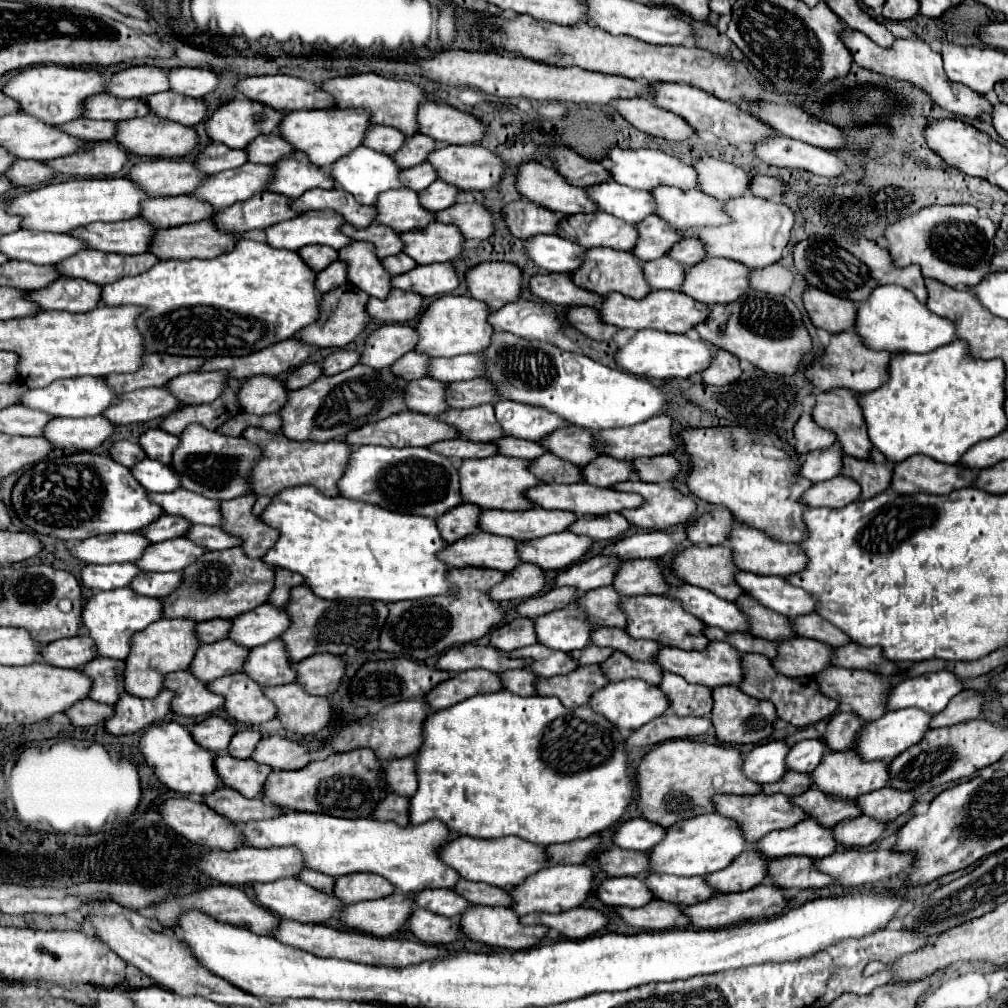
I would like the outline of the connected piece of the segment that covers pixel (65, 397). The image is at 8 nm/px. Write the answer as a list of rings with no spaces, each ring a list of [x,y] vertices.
[[[73,377],[73,379],[59,379],[43,389],[31,389],[21,397],[21,403],[31,409],[45,411],[53,417],[91,417],[91,415],[103,415],[111,407],[115,397],[117,397],[115,391],[107,387],[103,377]]]

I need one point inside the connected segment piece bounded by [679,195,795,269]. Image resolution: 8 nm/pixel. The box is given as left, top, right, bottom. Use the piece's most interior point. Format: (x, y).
(760, 232)

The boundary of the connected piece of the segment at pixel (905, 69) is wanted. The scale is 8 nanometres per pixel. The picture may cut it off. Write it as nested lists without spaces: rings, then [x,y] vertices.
[[[843,29],[839,33],[841,41],[849,47],[851,55],[853,55],[853,61],[865,69],[873,69],[877,73],[883,73],[883,75],[891,75],[895,79],[903,79],[903,81],[909,81],[921,89],[925,89],[931,99],[945,107],[947,111],[951,113],[957,113],[957,115],[965,115],[969,119],[975,119],[983,113],[989,113],[991,107],[989,107],[989,101],[977,93],[973,93],[969,87],[963,87],[961,83],[953,83],[949,81],[949,77],[945,75],[943,71],[943,61],[941,61],[941,55],[935,53],[929,43],[925,43],[923,39],[919,37],[911,37],[911,39],[895,39],[893,47],[881,47],[877,43],[873,43],[867,35],[859,33],[859,31],[851,31],[851,29]]]

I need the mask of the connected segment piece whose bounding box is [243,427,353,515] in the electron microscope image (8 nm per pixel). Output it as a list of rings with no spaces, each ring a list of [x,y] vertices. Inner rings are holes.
[[[249,427],[243,431],[243,437],[249,439],[251,443],[257,443],[263,449],[261,461],[253,469],[253,493],[257,493],[257,503],[253,507],[255,515],[261,515],[265,507],[281,493],[283,489],[297,487],[297,485],[315,485],[329,497],[337,497],[339,487],[337,481],[345,473],[349,465],[349,455],[353,453],[353,447],[345,441],[325,441],[325,443],[315,443],[315,441],[293,441],[287,439],[283,433],[271,433],[259,427]]]

